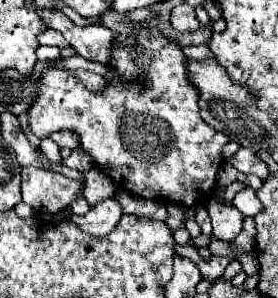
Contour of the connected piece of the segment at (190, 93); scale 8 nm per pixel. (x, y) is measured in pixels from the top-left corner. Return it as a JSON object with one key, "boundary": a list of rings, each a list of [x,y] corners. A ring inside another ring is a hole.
{"boundary":[[[139,24],[141,30],[137,30],[135,38],[133,36],[119,36],[117,38],[117,48],[113,50],[113,62],[111,62],[111,68],[115,68],[123,78],[129,78],[131,84],[129,86],[123,86],[119,82],[109,82],[109,86],[103,90],[103,94],[91,94],[85,90],[85,86],[75,78],[71,76],[67,70],[57,70],[57,68],[49,68],[49,70],[43,70],[41,74],[41,90],[39,90],[39,98],[33,102],[33,106],[29,108],[29,126],[33,130],[35,136],[49,136],[51,132],[57,132],[57,130],[71,130],[77,134],[79,138],[79,146],[93,158],[93,162],[97,164],[97,168],[107,174],[119,188],[131,192],[131,194],[137,194],[141,198],[147,198],[147,200],[159,200],[159,202],[167,202],[167,204],[179,204],[179,206],[185,206],[185,208],[193,208],[193,206],[203,206],[211,196],[213,196],[213,190],[215,190],[215,176],[223,164],[221,160],[221,148],[229,142],[227,134],[221,134],[217,130],[213,130],[207,122],[201,120],[199,116],[199,106],[197,106],[197,100],[199,100],[199,92],[197,88],[187,80],[187,58],[181,50],[181,46],[173,44],[171,40],[167,40],[165,36],[161,36],[153,26],[147,26],[147,24]],[[133,74],[141,74],[143,78],[147,78],[147,86],[141,88],[137,82],[133,82]]]}

